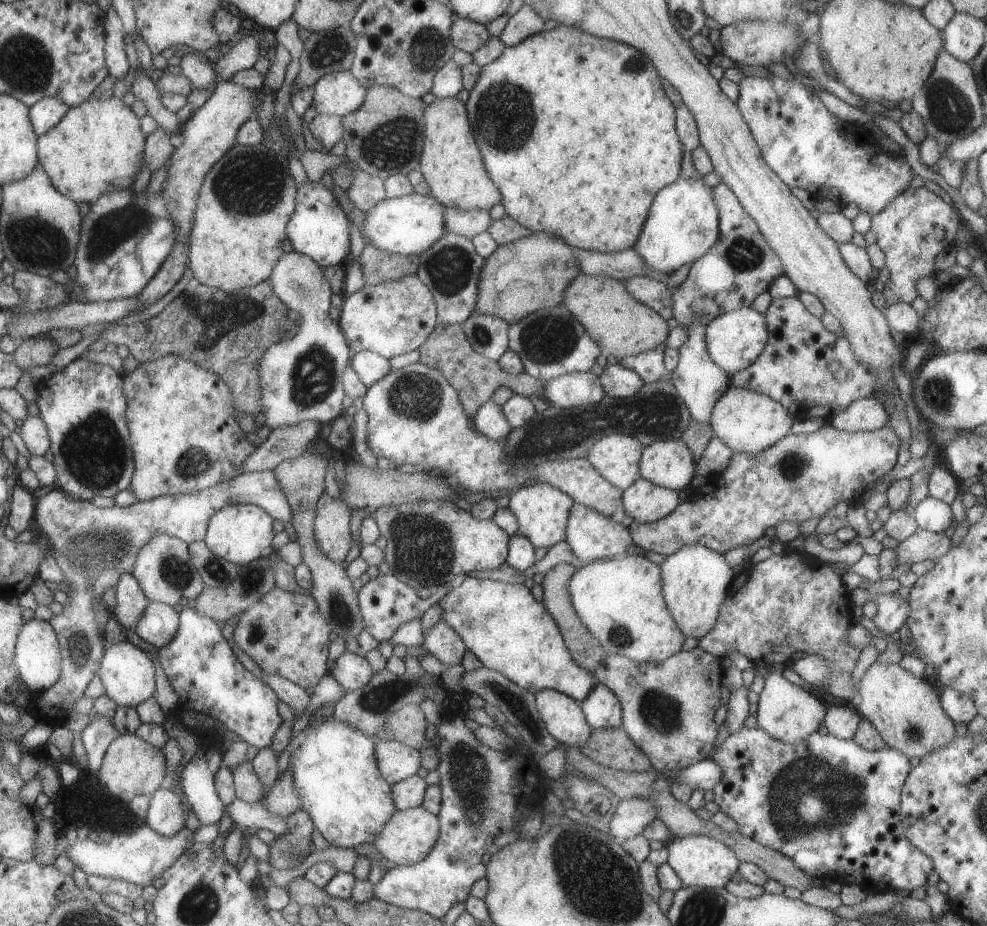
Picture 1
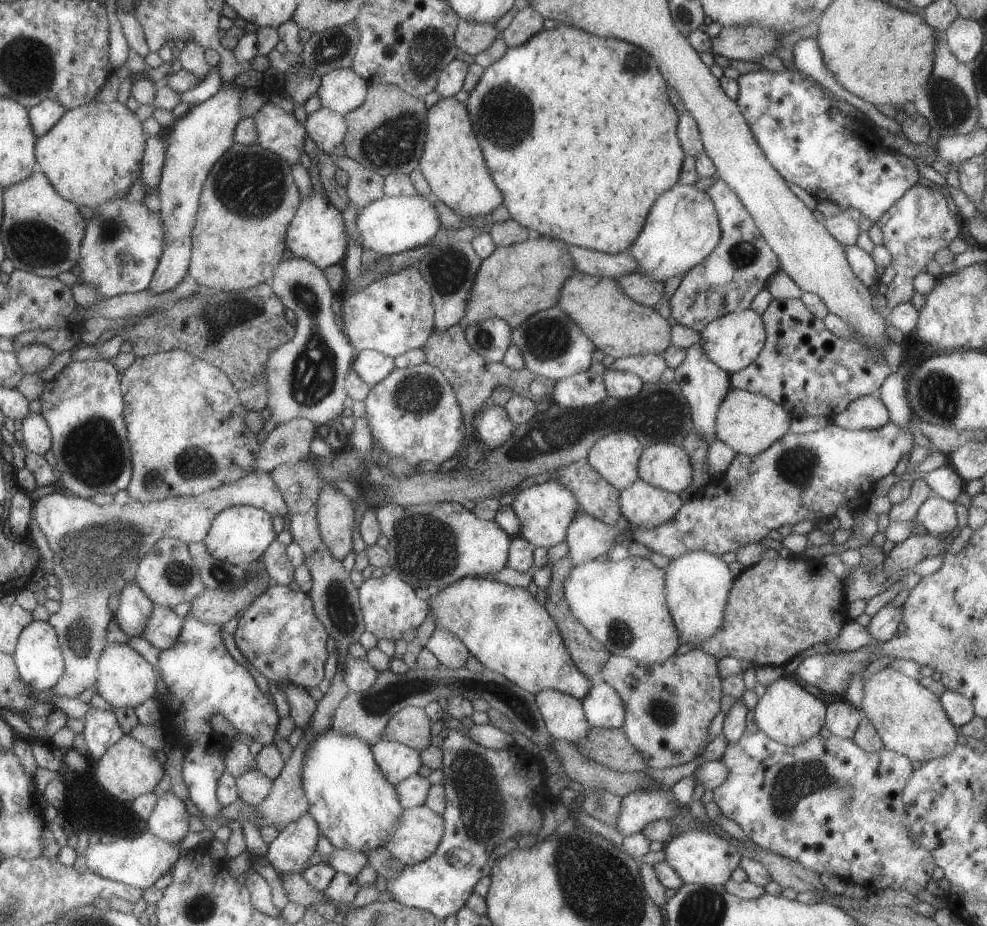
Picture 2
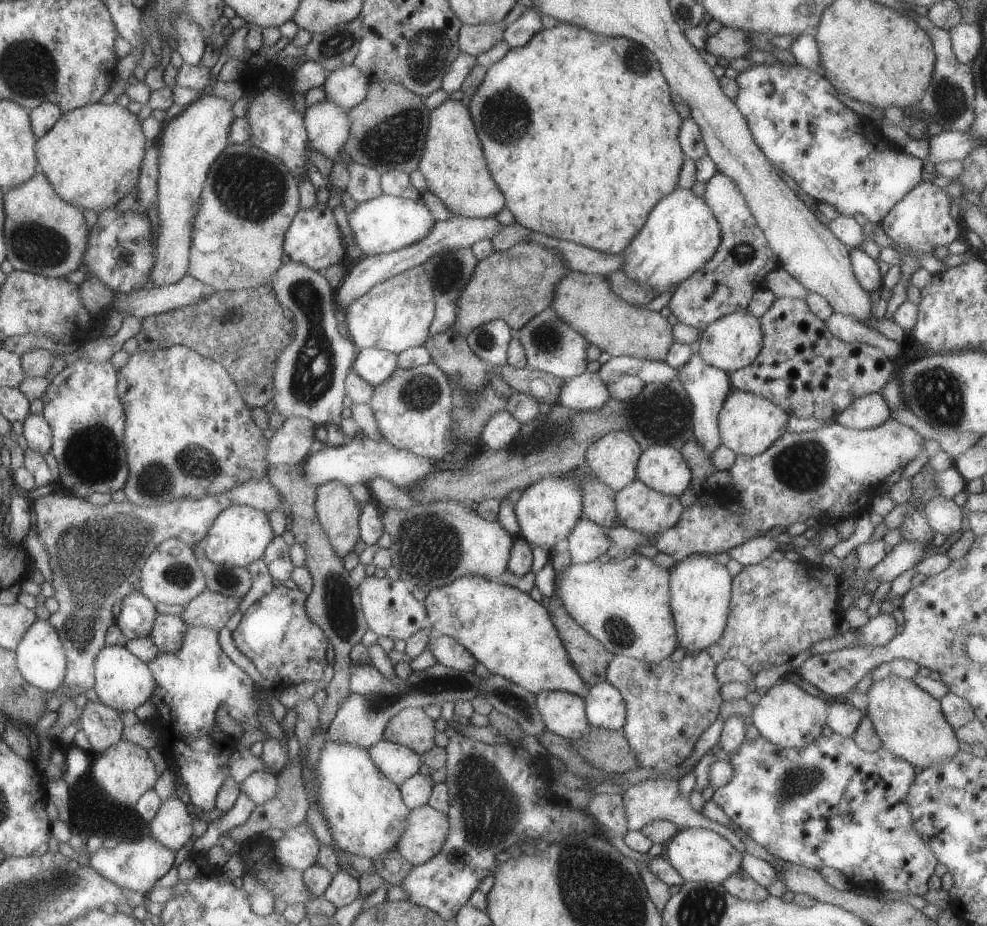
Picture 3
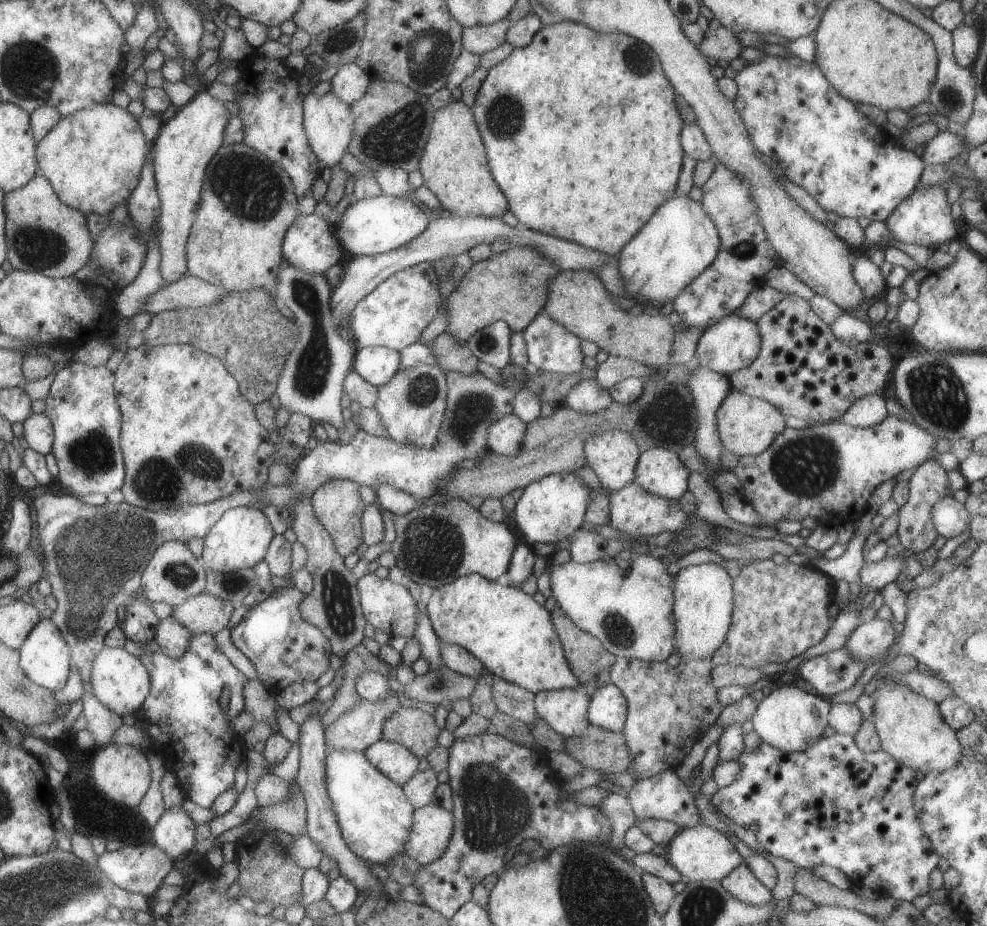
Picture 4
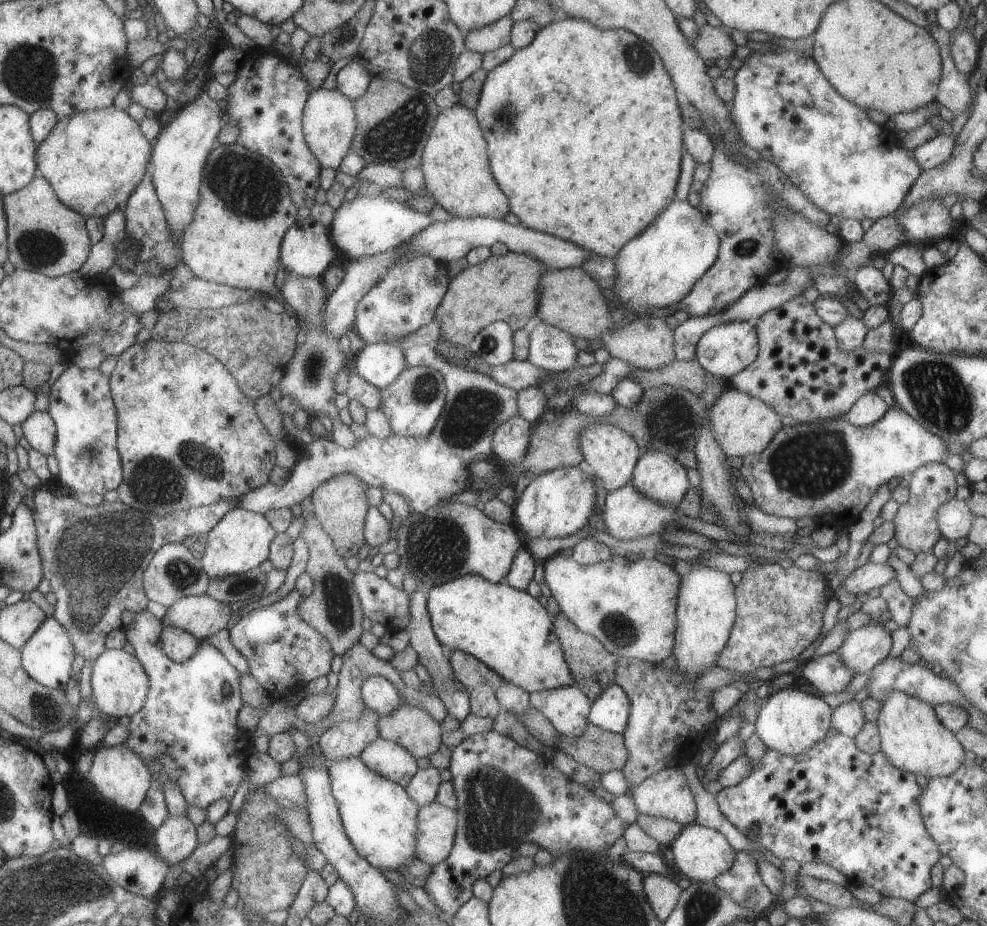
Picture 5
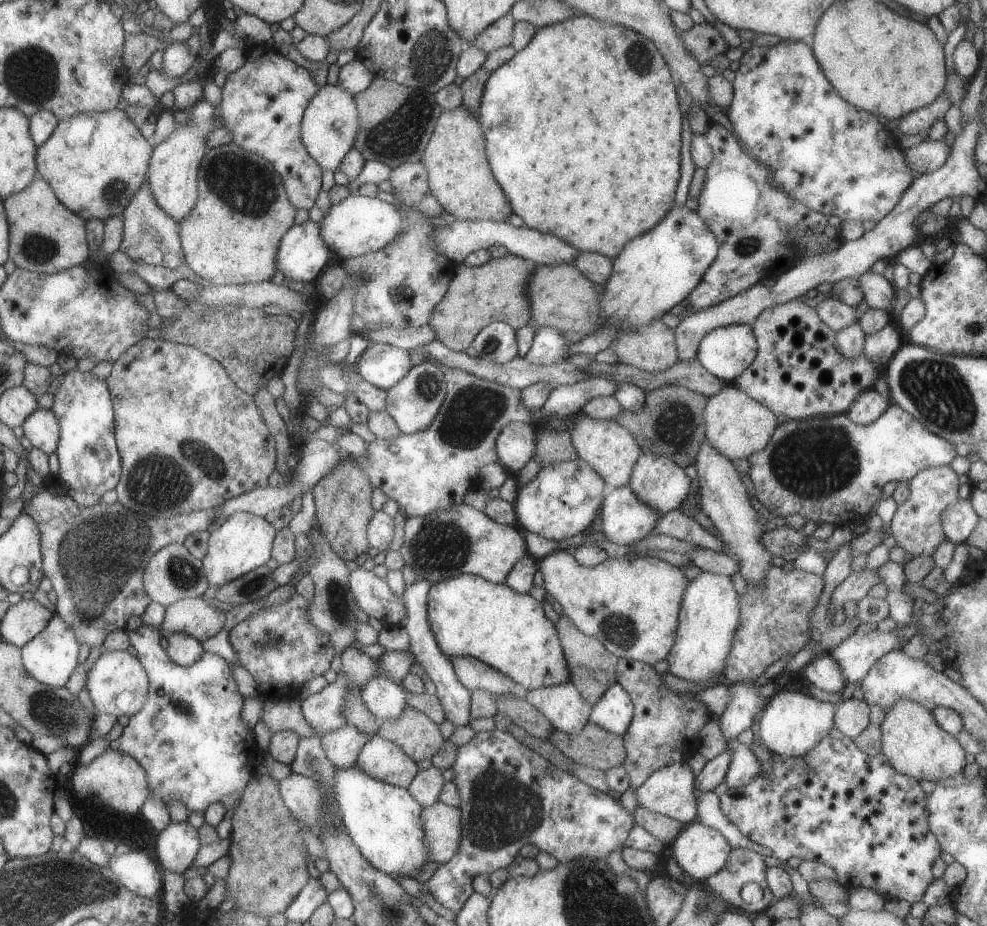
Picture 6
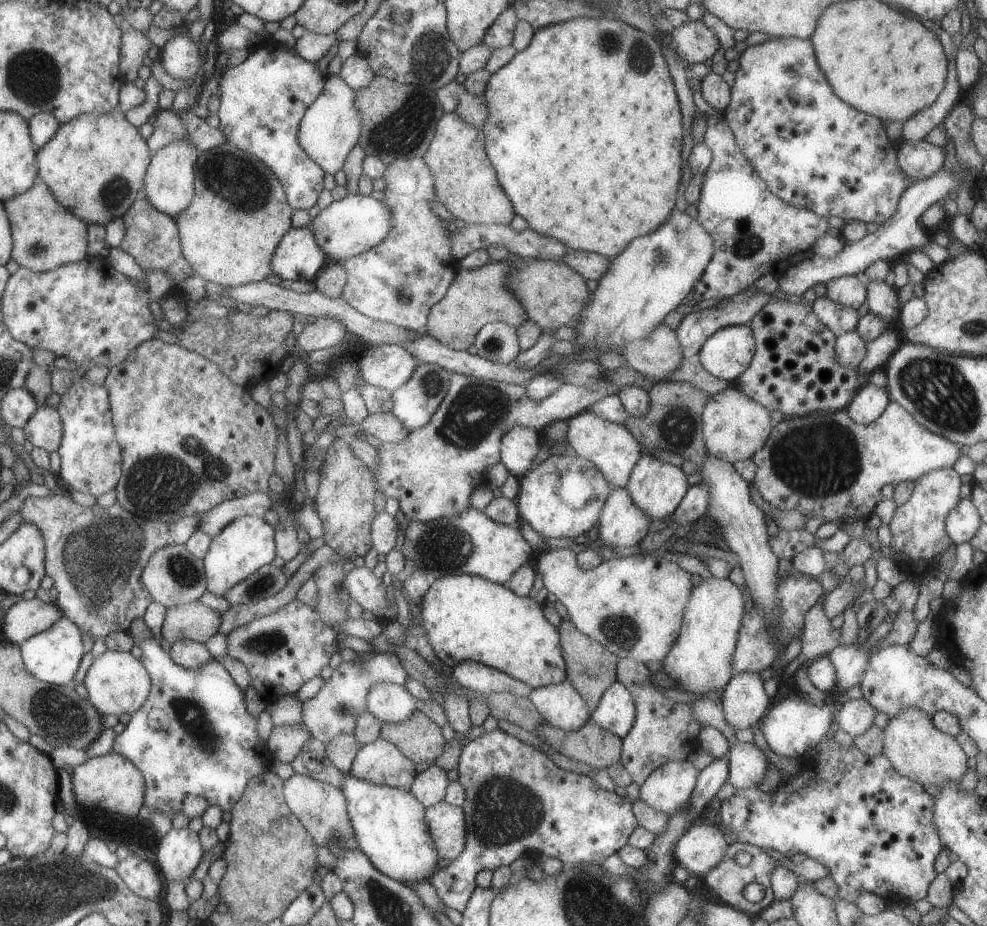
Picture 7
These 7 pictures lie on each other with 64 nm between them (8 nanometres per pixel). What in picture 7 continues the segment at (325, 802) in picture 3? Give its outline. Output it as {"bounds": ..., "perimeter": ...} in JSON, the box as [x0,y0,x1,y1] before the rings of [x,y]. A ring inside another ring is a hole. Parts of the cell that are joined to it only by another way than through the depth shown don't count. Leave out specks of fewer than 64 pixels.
{"bounds":[339,774,440,883],"perimeter":[[[349,774],[344,775],[342,786],[339,788],[345,797],[346,811],[356,836],[358,848],[369,862],[381,874],[400,883],[429,882],[432,874],[439,870],[437,862],[440,856],[437,854],[433,839],[428,831],[424,817],[424,806],[411,794],[411,791],[391,788],[387,785],[372,785],[371,783],[356,779]]]}

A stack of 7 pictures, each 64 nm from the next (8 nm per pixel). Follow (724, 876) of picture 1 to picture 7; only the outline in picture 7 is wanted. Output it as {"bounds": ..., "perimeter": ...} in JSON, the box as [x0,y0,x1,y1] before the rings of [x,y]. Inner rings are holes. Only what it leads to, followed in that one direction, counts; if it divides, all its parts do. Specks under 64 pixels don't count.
{"bounds":[674,822,729,876],"perimeter":[[[697,822],[676,842],[674,859],[691,875],[703,876],[721,860],[728,845],[729,840],[715,824]]]}

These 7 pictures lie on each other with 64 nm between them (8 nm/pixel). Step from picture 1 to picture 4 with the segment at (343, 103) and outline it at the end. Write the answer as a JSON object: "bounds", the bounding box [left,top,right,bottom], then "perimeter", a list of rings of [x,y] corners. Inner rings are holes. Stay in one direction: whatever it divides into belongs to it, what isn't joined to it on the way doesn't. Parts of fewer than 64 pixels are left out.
{"bounds":[330,63,370,105],"perimeter":[[[353,63],[342,64],[330,78],[330,90],[350,105],[365,94],[370,78]]]}

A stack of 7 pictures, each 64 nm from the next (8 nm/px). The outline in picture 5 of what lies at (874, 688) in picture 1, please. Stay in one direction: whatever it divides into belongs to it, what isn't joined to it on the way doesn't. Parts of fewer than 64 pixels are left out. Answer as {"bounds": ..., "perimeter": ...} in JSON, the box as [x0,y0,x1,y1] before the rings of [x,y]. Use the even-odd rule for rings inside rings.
{"bounds":[875,691,964,780],"perimeter":[[[891,691],[887,698],[875,707],[880,712],[875,722],[880,736],[880,751],[895,768],[929,780],[949,776],[964,763],[964,750],[961,744],[958,743],[956,736],[939,722],[932,706],[918,698],[907,696],[904,692]]]}

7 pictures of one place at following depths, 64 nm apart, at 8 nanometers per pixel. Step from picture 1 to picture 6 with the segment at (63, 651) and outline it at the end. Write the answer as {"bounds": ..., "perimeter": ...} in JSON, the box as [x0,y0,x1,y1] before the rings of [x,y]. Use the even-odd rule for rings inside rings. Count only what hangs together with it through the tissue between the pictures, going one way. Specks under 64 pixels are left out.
{"bounds":[22,489,217,648],"perimeter":[[[44,489],[24,503],[22,512],[30,516],[40,532],[42,573],[49,579],[56,594],[55,614],[72,628],[79,644],[93,648],[101,645],[111,631],[123,629],[131,615],[140,617],[144,613],[150,598],[144,591],[142,574],[151,555],[168,544],[182,544],[189,534],[206,530],[217,509],[201,509],[159,520],[137,515],[117,500],[110,505],[99,502],[84,507],[68,495],[55,496]]]}

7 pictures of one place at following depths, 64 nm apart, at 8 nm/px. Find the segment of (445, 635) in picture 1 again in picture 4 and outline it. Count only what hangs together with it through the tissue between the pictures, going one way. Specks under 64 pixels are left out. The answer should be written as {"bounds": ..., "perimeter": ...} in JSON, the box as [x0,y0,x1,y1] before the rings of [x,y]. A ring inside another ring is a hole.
{"bounds":[440,641,484,680],"perimeter":[[[440,641],[440,657],[445,667],[450,668],[457,674],[469,676],[473,680],[480,679],[484,666],[470,652],[456,644]]]}

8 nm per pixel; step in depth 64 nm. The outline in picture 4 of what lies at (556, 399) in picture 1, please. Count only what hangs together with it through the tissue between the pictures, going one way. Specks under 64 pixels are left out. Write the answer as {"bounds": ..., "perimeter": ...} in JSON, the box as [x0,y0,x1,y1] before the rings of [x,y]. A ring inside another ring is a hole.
{"bounds":[561,377,611,413],"perimeter":[[[584,377],[569,389],[561,404],[582,413],[596,413],[605,410],[611,401],[608,390],[602,389],[595,378]]]}

